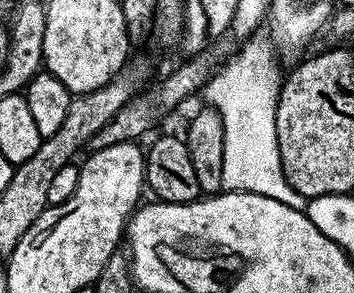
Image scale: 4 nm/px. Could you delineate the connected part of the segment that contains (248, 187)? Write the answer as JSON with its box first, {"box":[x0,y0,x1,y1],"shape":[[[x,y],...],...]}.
{"box":[205,38,308,212],"shape":[[[251,38],[242,45],[243,48],[227,65],[220,67],[205,85],[206,103],[219,113],[219,121],[223,123],[225,138],[225,178],[224,189],[232,192],[252,192],[265,198],[273,198],[284,206],[293,206],[293,210],[306,212],[308,197],[297,194],[283,173],[281,154],[277,146],[277,126],[275,125],[275,101],[279,99],[281,72],[275,69],[275,56],[272,45],[260,38]]]}

